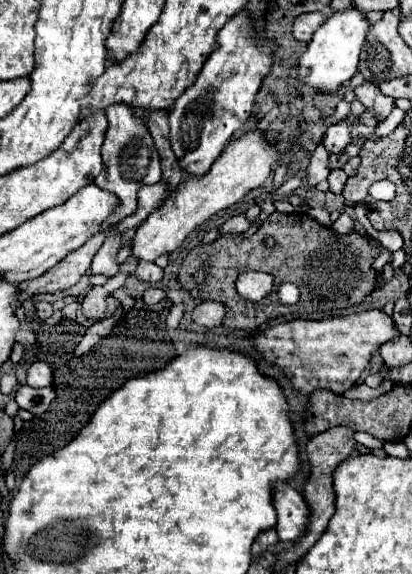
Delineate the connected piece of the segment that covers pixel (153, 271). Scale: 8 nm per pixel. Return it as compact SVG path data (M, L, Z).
M141 261L141 263L137 263L135 277L137 277L139 281L149 283L149 285L157 285L157 283L163 279L163 269L157 267L157 265L153 265L153 263Z

